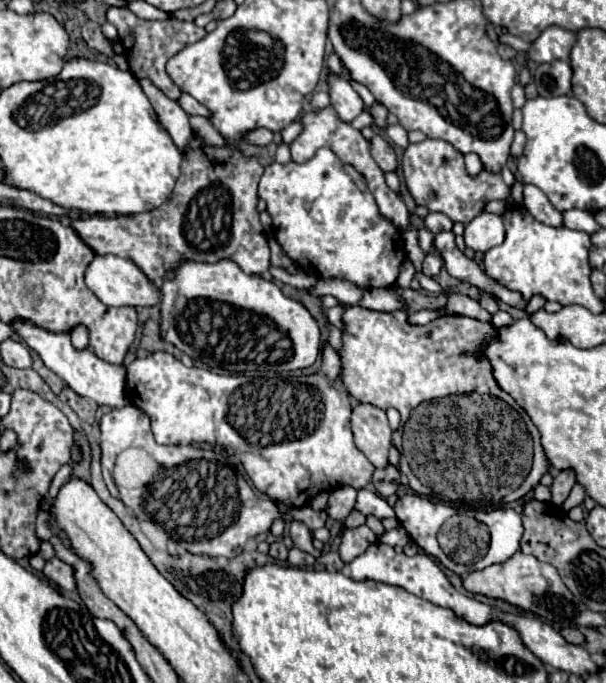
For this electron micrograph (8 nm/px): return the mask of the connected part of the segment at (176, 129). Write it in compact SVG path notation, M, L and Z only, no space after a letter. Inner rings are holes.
M139 79L139 85L141 85L143 93L149 97L151 105L159 117L159 123L167 129L167 133L171 135L175 145L183 151L193 133L187 113L181 109L181 105L177 105L177 101L171 101L169 97L165 97L165 93L161 93L161 89L157 89L151 81Z

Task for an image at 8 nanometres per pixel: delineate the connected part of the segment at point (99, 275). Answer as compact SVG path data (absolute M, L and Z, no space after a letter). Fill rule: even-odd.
M95 255L95 259L87 267L85 283L105 305L111 307L153 307L161 299L161 293L153 285L153 281L149 281L149 277L145 277L145 273L133 261L117 255Z

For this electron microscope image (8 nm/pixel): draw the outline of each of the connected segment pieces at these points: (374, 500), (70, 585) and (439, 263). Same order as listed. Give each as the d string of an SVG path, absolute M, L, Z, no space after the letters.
M359 489L357 501L355 501L355 509L361 511L363 515L373 513L379 519L395 517L395 509L381 495L377 495L375 491L369 491L369 489Z
M53 557L45 563L43 567L45 577L49 577L53 583L57 583L63 591L73 591L75 581L73 581L73 567L65 565L59 557Z
M437 249L429 251L427 257L425 257L425 261L423 261L423 273L427 277L435 277L435 275L439 275L441 269L443 269L443 257L441 257L441 253L437 253Z

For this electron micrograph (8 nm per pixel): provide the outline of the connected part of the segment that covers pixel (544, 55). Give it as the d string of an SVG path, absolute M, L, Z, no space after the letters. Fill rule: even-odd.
M549 27L545 29L527 51L527 59L535 63L549 63L549 51L555 59L569 61L569 53L577 41L577 35L573 31L561 29L561 27Z

